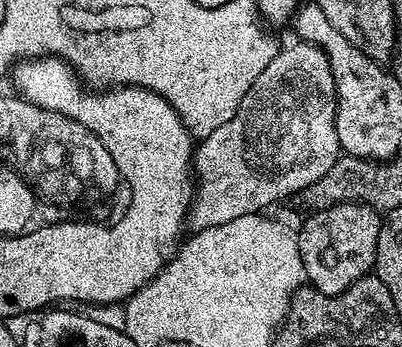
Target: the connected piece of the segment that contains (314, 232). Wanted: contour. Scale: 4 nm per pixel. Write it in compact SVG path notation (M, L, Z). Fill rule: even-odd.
M344 201L333 209L314 211L297 230L300 259L306 268L309 284L324 295L335 297L374 268L376 239L380 239L383 214L367 205Z

